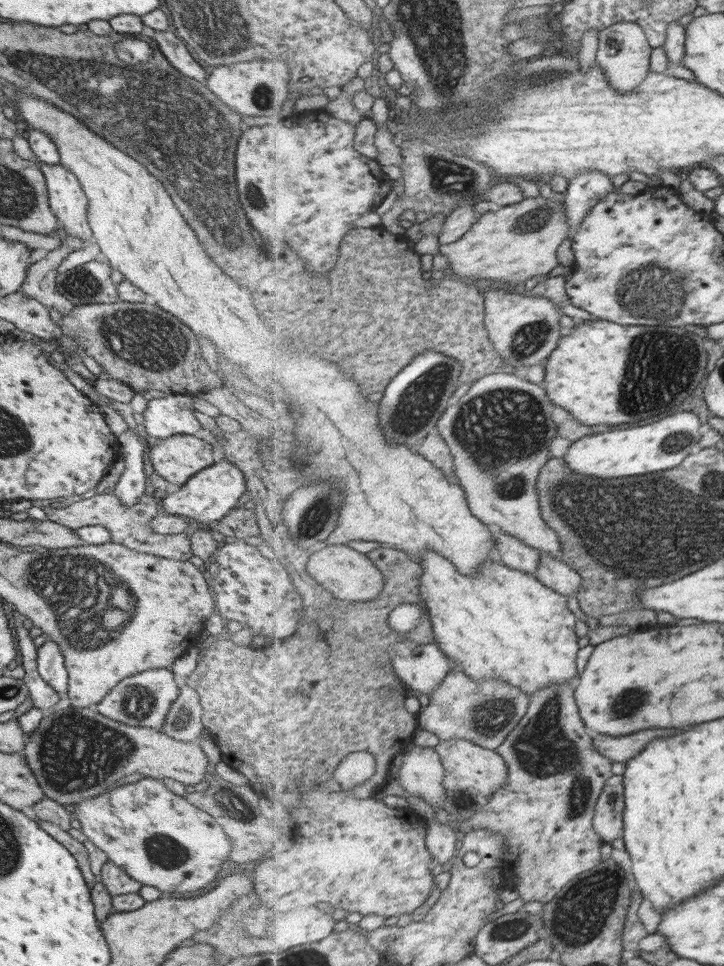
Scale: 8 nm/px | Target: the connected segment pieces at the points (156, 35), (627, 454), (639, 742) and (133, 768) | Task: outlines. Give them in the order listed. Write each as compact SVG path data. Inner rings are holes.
M143 27L139 37L151 37L165 60L177 71L204 84L205 70L189 55L185 43L171 30L157 31Z
M694 412L671 414L659 422L637 426L637 428L615 428L613 432L603 432L577 440L567 452L567 462L575 472L615 478L615 476L639 476L649 472L661 472L677 468L695 448L701 448L701 439L706 431L700 416Z
M643 730L627 736L609 736L607 734L594 734L594 748L609 757L613 762L627 763L645 750L651 740L657 738L657 730Z
M70 705L68 708L44 711L39 724L28 736L29 738L24 742L24 749L21 750L25 762L44 796L62 805L73 805L85 798L97 796L107 786L117 782L118 778L131 774L143 774L159 781L163 778L171 778L179 785L192 786L201 780L210 783L214 774L213 765L204 756L197 742L183 743L169 738L156 729L127 726L88 708L73 708Z

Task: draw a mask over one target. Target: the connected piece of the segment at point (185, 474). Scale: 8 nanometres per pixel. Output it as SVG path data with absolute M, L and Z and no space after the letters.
M172 434L161 440L153 441L147 447L146 458L152 464L154 472L167 483L181 486L193 474L199 472L202 468L213 464L213 452L209 440L199 435Z

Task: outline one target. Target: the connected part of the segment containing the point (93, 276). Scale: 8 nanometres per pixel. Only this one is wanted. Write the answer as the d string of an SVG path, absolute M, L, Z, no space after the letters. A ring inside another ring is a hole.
M101 258L81 264L73 270L61 272L55 276L55 286L57 292L62 294L71 304L93 304L93 303L113 303L118 300L116 285L110 280L110 267Z

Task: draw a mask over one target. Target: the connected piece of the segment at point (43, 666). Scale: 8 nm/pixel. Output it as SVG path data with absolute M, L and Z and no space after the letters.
M45 641L36 648L36 669L39 677L51 686L59 698L67 692L67 673L59 646L53 641Z

